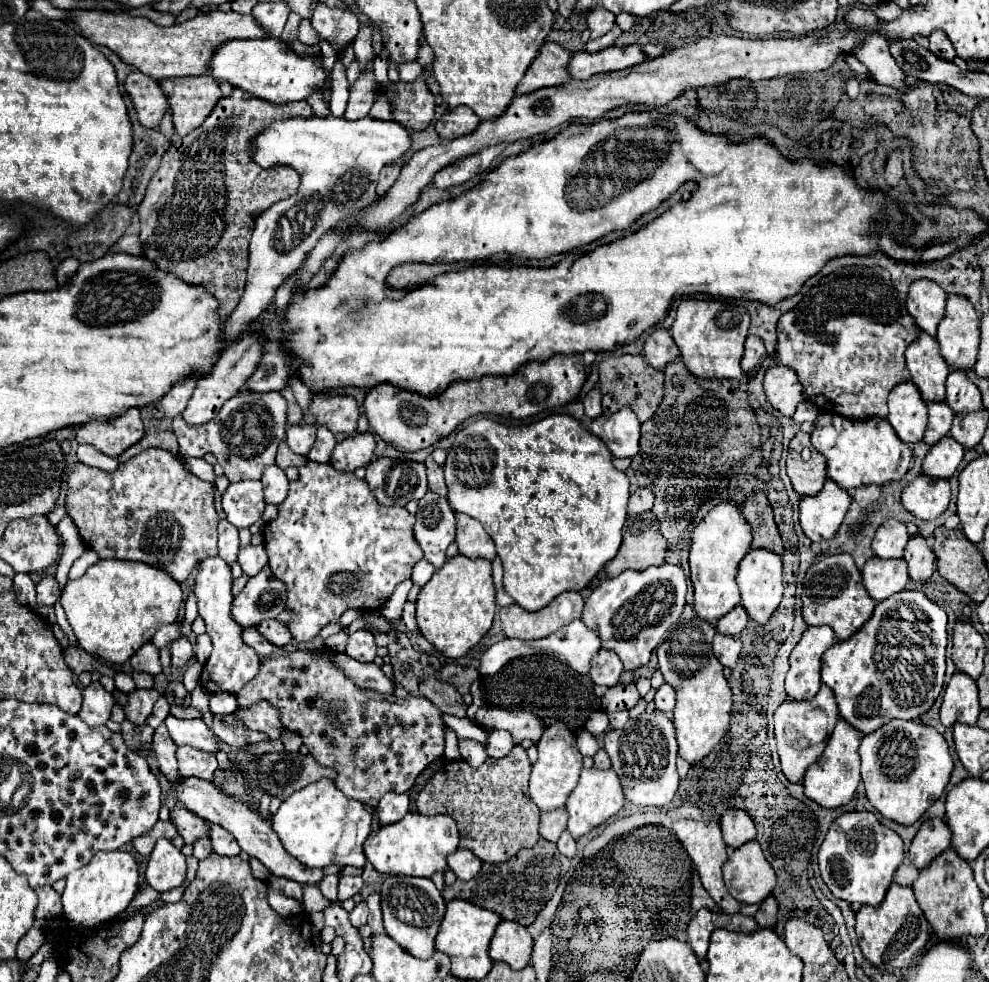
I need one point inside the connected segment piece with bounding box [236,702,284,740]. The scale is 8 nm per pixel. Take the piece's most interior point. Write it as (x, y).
(260, 718)

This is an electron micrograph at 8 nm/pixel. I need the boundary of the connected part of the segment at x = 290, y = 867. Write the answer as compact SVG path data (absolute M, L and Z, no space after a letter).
M182 778L180 786L176 786L178 798L180 802L192 810L194 814L198 814L200 818L204 818L210 824L218 824L224 830L228 830L234 840L238 842L238 846L248 854L258 858L274 876L282 876L282 878L290 878L296 880L300 884L320 884L320 880L324 878L324 872L320 868L308 868L300 862L296 862L296 858L292 858L284 846L280 846L280 840L276 838L276 832L270 828L270 824L260 818L260 814L256 810L252 810L248 804L232 798L230 794L224 794L224 790L220 790L216 784L212 782L204 782L200 778Z

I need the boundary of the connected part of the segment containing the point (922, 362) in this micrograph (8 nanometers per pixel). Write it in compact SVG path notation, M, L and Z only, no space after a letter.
M922 332L920 338L906 350L906 364L910 370L910 380L920 390L922 400L926 404L944 402L950 366L940 358L936 338Z

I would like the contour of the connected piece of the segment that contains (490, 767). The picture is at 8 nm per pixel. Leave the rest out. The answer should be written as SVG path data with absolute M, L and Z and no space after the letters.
M516 744L504 758L486 758L476 770L464 760L446 762L418 794L418 812L426 816L452 816L458 824L460 848L472 850L482 862L504 862L520 848L534 846L540 838L540 810L528 796L530 766L526 750L520 744Z

